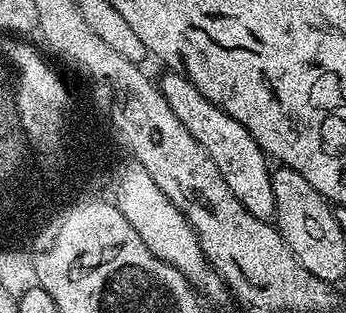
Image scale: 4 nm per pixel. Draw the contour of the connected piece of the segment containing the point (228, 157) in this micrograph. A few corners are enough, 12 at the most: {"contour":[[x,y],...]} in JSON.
{"contour":[[189,77],[158,88],[250,215],[276,215],[272,169],[250,131]]}

